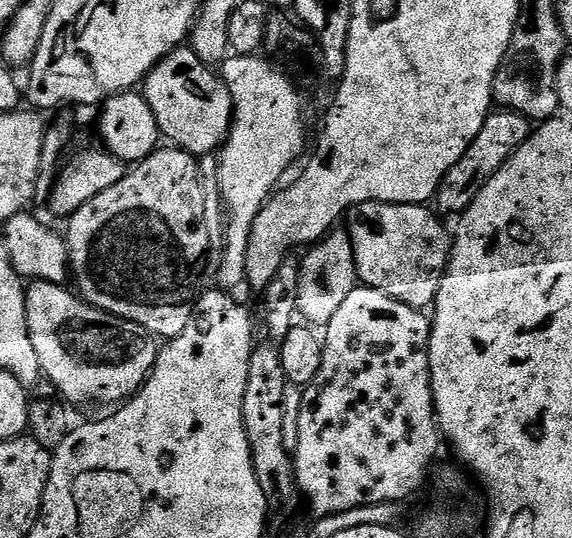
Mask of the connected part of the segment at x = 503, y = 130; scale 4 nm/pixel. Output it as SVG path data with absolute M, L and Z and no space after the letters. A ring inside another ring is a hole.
M489 113L488 119L482 124L482 132L474 136L462 160L458 160L458 164L454 164L454 168L450 168L450 172L446 172L446 176L440 182L434 199L435 209L441 215L459 216L463 214L468 209L468 205L476 199L480 189L494 176L494 172L498 172L498 168L502 168L502 164L506 164L506 160L510 160L512 153L528 139L533 129L533 123L520 114Z

